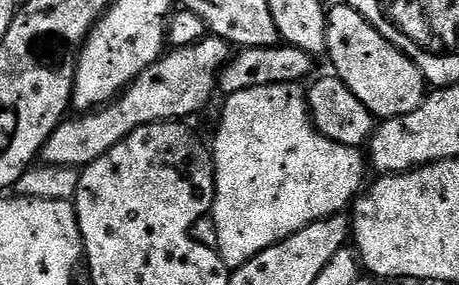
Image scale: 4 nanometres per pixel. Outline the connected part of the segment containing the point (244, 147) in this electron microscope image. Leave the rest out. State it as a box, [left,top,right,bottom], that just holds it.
[211,83,366,269]

